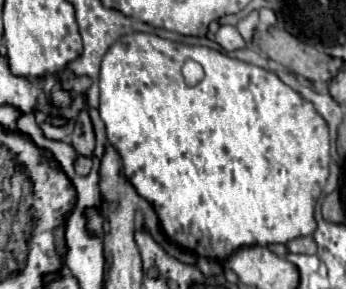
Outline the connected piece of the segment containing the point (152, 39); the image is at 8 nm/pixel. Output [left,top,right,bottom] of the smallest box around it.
[99,32,329,262]

